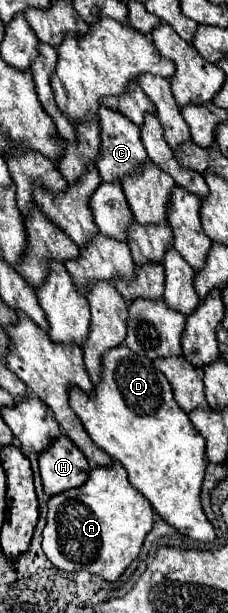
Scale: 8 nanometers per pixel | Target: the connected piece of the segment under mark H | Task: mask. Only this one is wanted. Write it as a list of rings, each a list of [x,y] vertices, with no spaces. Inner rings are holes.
[[[59,436],[45,452],[39,452],[39,470],[45,492],[53,496],[81,486],[87,478],[89,464],[83,452],[67,436]]]

